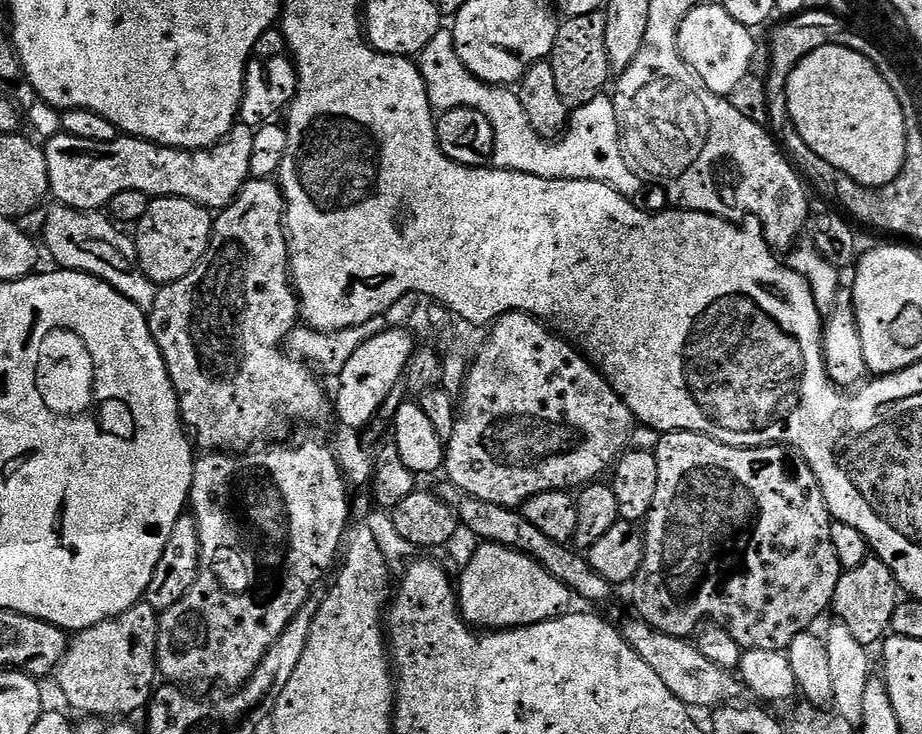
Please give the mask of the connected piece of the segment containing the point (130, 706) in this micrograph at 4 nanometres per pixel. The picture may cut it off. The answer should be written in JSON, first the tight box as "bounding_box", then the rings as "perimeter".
{"bounding_box":[54,602,159,718],"perimeter":[[[143,602],[106,622],[75,633],[54,673],[54,681],[65,702],[74,711],[85,712],[83,715],[88,718],[128,718],[139,708],[140,711],[147,709],[158,684],[156,647],[159,633],[159,615]]]}

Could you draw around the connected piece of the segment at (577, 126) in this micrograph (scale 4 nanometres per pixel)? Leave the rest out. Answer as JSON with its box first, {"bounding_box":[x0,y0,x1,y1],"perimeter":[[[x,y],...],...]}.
{"bounding_box":[418,30,642,198],"perimeter":[[[441,30],[430,38],[430,46],[418,57],[418,67],[426,82],[428,101],[437,113],[455,108],[478,110],[486,114],[494,130],[494,150],[491,163],[511,172],[534,174],[547,180],[589,180],[608,184],[623,196],[635,198],[642,186],[638,174],[630,170],[624,148],[620,143],[620,123],[615,113],[615,102],[608,94],[595,96],[586,106],[571,113],[563,137],[555,142],[544,140],[536,133],[522,110],[519,95],[511,87],[487,84],[479,80],[458,58],[451,31]]]}

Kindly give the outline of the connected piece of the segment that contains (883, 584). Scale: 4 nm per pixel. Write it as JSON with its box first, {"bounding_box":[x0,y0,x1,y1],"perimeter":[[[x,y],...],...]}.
{"bounding_box":[831,556,900,648],"perimeter":[[[869,556],[860,566],[841,573],[831,609],[836,618],[850,628],[858,642],[870,648],[872,644],[878,644],[891,629],[896,605],[900,602],[898,594],[900,587],[893,572],[880,559]]]}

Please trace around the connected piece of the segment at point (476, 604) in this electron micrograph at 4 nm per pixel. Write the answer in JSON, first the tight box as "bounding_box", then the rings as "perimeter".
{"bounding_box":[458,542,574,630],"perimeter":[[[487,542],[468,560],[458,580],[460,615],[476,630],[529,627],[558,619],[573,607],[574,595],[534,558]]]}

